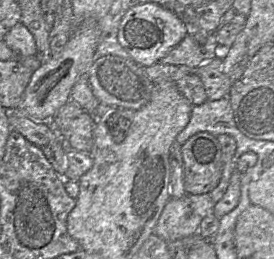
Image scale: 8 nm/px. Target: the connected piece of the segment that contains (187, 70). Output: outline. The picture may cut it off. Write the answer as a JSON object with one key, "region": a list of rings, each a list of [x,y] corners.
{"region":[[[157,63],[146,67],[144,72],[153,83],[157,81],[172,81],[192,106],[208,101],[203,83],[197,73],[197,68]]]}

